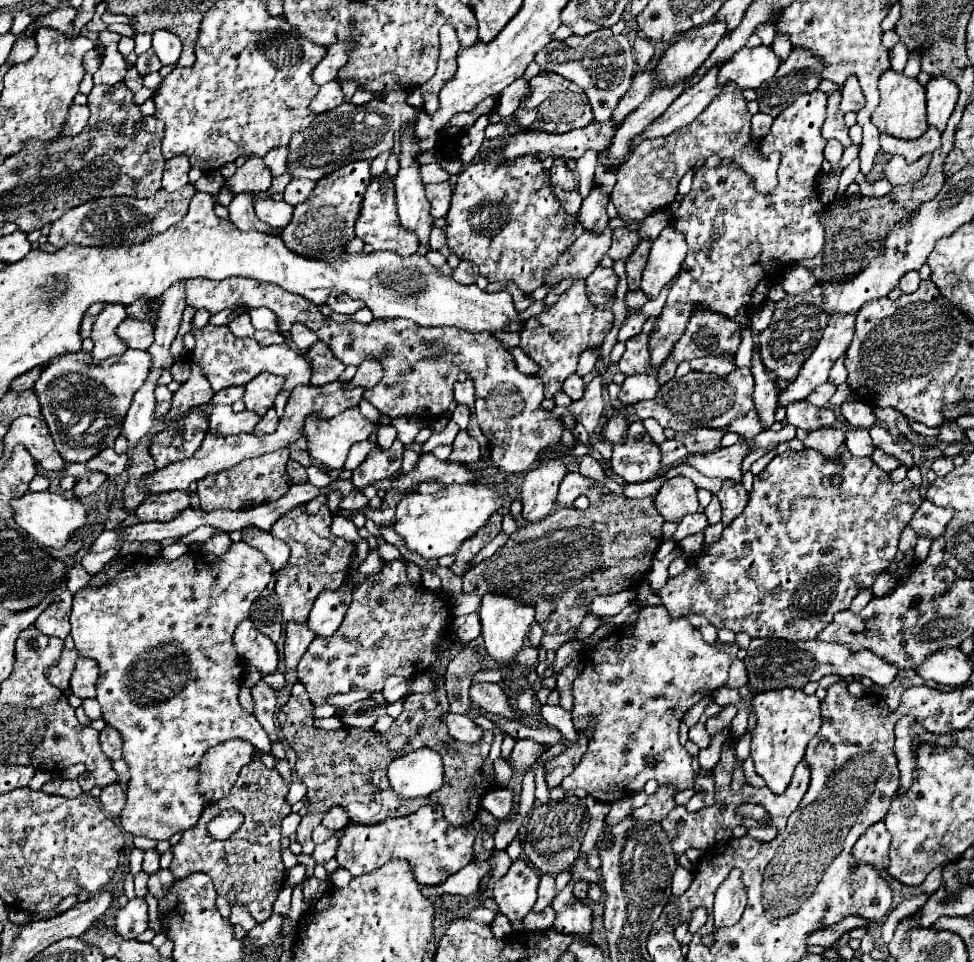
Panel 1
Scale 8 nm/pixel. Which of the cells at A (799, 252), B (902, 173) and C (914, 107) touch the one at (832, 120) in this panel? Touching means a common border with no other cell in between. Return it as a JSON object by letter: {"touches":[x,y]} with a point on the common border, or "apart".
{"A":{"touches":[825,118]},"B":"apart","C":"apart"}

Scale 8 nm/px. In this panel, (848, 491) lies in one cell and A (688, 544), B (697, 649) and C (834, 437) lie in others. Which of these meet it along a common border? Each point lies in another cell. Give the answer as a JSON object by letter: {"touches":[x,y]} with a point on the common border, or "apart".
{"A":{"touches":[699,553]},"B":{"touches":[669,612]},"C":{"touches":[824,454]}}

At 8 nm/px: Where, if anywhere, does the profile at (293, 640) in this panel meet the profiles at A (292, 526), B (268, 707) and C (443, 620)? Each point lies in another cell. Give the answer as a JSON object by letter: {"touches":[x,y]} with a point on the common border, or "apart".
{"A":{"touches":[295,622]},"B":"apart","C":{"touches":[304,652]}}

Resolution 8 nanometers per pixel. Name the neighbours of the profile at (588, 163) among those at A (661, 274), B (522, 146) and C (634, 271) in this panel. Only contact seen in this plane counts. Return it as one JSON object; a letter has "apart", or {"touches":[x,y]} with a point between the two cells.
{"A":"apart","B":{"touches":[587,151]},"C":"apart"}

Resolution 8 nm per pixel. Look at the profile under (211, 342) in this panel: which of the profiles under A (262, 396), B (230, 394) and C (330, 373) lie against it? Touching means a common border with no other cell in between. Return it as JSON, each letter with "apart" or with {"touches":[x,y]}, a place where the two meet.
{"A":{"touches":[269,373]},"B":{"touches":[229,386]},"C":{"touches":[310,367]}}

